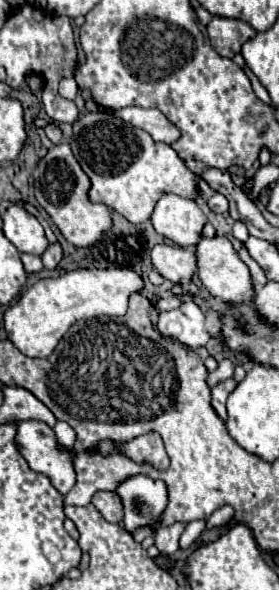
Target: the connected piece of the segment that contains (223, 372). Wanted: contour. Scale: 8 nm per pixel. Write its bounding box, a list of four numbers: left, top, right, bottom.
[208,360,234,388]

